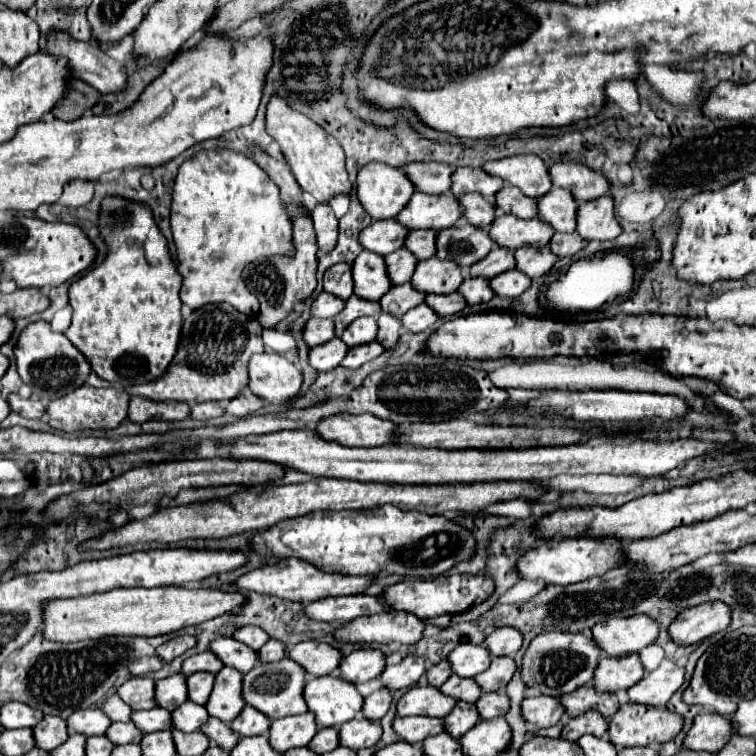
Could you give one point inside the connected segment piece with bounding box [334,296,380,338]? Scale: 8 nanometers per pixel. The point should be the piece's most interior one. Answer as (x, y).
(354, 307)

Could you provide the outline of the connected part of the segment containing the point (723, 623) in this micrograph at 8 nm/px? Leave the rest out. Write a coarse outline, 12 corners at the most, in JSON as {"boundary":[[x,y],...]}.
{"boundary":[[708,602],[682,610],[668,626],[680,646],[726,630],[730,608]]}

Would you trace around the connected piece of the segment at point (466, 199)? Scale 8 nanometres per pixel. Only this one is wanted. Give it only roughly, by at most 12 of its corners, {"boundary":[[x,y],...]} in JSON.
{"boundary":[[476,194],[460,196],[464,218],[480,230],[494,220],[492,202]]}

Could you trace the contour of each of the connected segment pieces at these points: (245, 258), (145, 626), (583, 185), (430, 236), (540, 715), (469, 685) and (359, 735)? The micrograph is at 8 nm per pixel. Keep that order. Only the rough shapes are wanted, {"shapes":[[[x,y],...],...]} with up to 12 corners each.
{"shapes":[[[250,156],[180,166],[180,300],[256,316],[244,266],[292,254],[278,186]],[[114,588],[48,600],[52,642],[162,636],[234,610],[208,588]],[[560,162],[548,174],[554,188],[578,202],[608,194],[608,180],[582,164]],[[410,230],[404,240],[418,260],[436,252],[434,230]],[[552,696],[524,698],[522,718],[550,728],[564,714]],[[450,676],[440,692],[474,704],[482,690],[474,680]],[[354,718],[338,732],[340,746],[370,748],[382,736],[378,724]]]}

